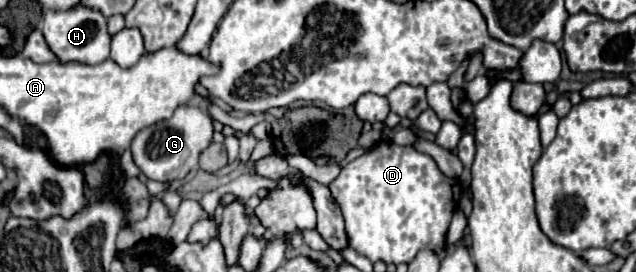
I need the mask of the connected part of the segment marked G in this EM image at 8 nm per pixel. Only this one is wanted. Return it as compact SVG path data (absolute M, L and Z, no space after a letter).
M178 106L168 120L156 122L138 132L136 138L132 140L130 150L136 166L148 180L174 182L186 178L188 172L196 168L200 152L212 144L212 134L214 122L204 110L196 106Z

